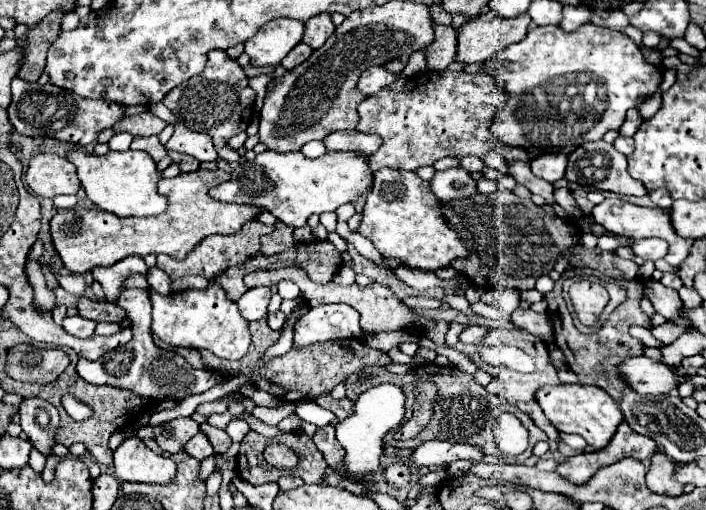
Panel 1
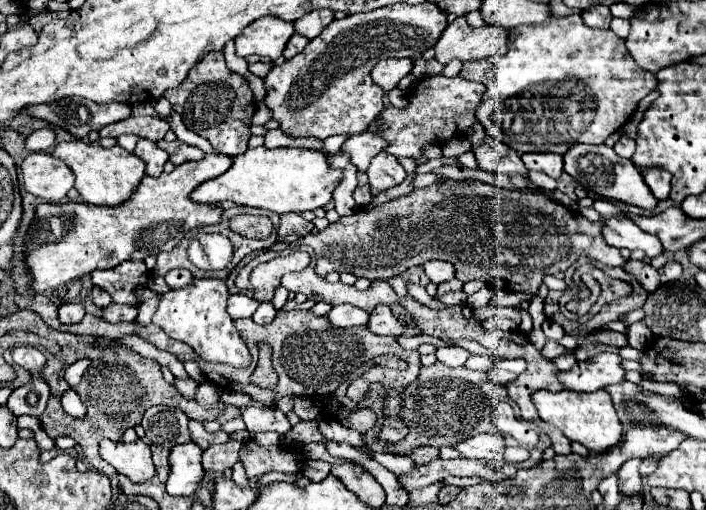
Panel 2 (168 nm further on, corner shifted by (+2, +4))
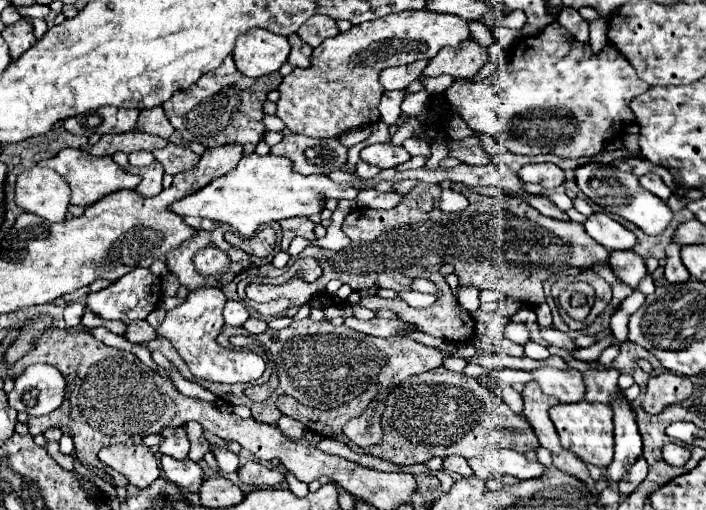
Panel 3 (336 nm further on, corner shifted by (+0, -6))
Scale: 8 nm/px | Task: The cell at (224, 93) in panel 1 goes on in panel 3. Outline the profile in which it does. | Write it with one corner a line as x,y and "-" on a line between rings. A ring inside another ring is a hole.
226,56
220,68
204,74
188,90
176,92
162,104
162,108
170,124
182,138
200,142
206,148
240,144
244,148
244,154
252,154
266,132
264,124
260,122
264,116
262,106
266,102
266,94
270,90
276,90
280,82
280,72
272,72
260,78
248,78
238,72
232,56

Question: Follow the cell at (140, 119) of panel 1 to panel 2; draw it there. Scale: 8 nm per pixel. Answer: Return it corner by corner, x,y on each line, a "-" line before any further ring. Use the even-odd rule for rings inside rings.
130,116
122,122
114,122
110,126
104,126
98,134
100,138
118,138
122,134
136,134
140,138
146,140
162,140
166,136
166,132
170,130
168,122
160,120
160,118
152,118
152,116

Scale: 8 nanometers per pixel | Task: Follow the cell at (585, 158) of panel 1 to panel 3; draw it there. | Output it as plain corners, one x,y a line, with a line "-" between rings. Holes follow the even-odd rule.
588,162
588,164
578,166
576,168
576,184
590,200
594,200
606,212
630,220
632,224
636,224
638,228
642,228
650,236
660,234
666,228
666,224
672,220
672,212
666,206
666,202
662,202
658,196
652,196
648,190
640,188
638,178
634,174
622,172
612,164

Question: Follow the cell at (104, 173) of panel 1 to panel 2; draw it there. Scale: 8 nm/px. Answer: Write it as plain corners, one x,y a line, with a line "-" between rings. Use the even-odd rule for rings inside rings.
80,140
56,144
52,156
60,158
66,166
70,166
76,178
74,188
78,190
78,194
86,204
96,204
96,206
116,206
126,198
130,198
130,194
136,190
138,182
142,180
146,168
146,164
138,156
126,152
120,146
102,148
100,144
84,144

